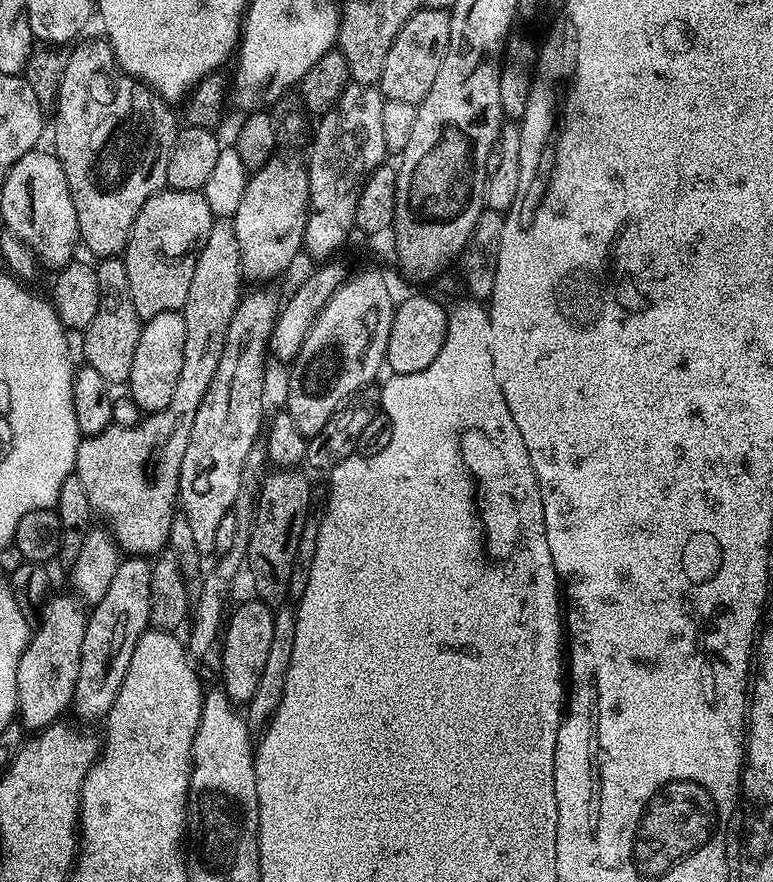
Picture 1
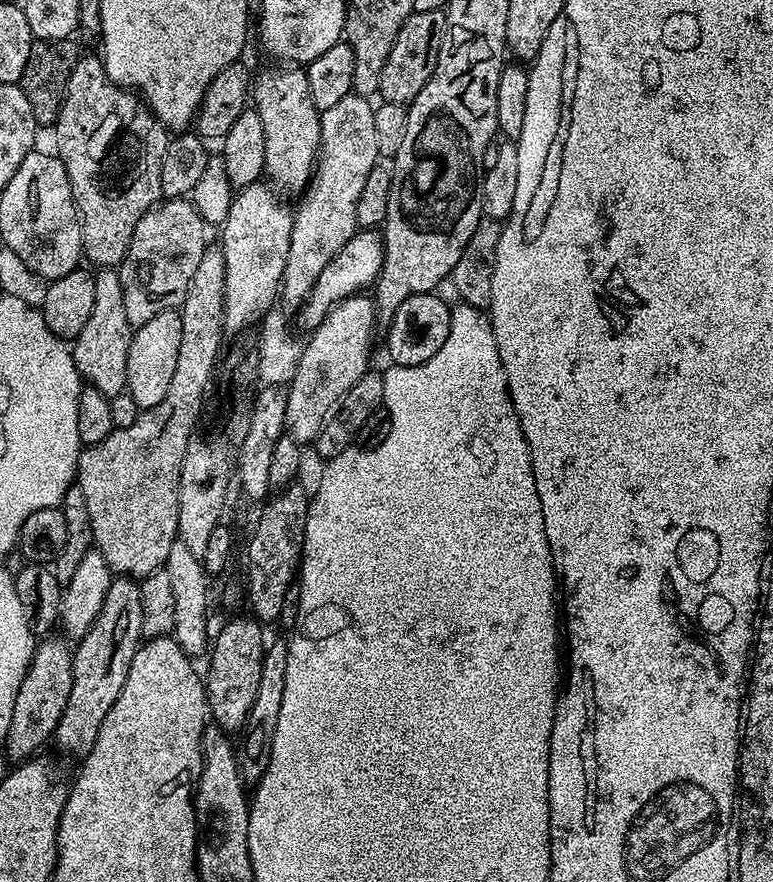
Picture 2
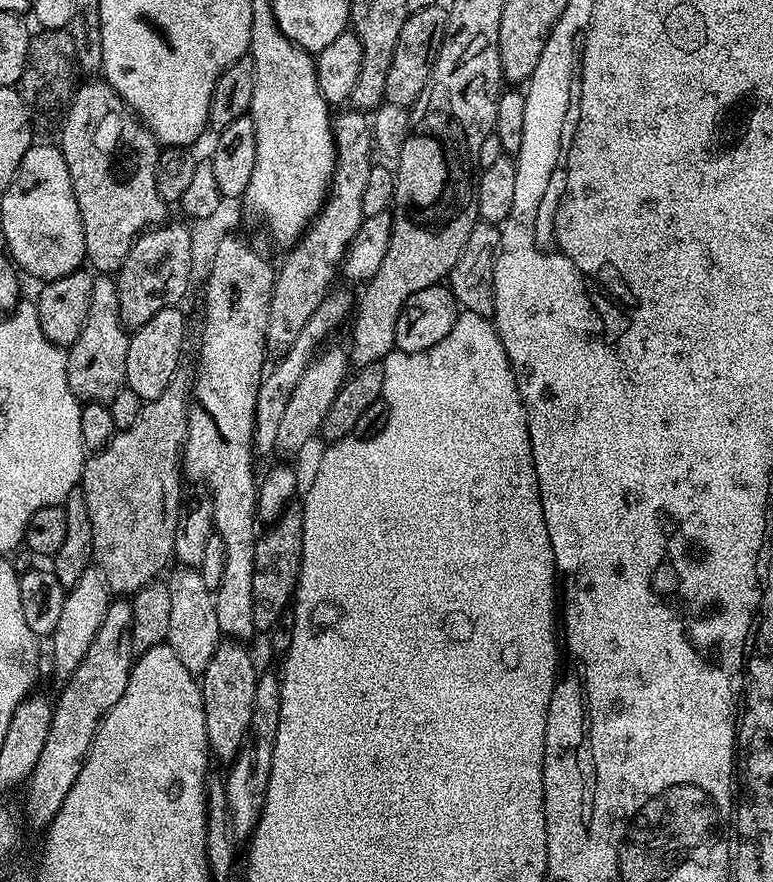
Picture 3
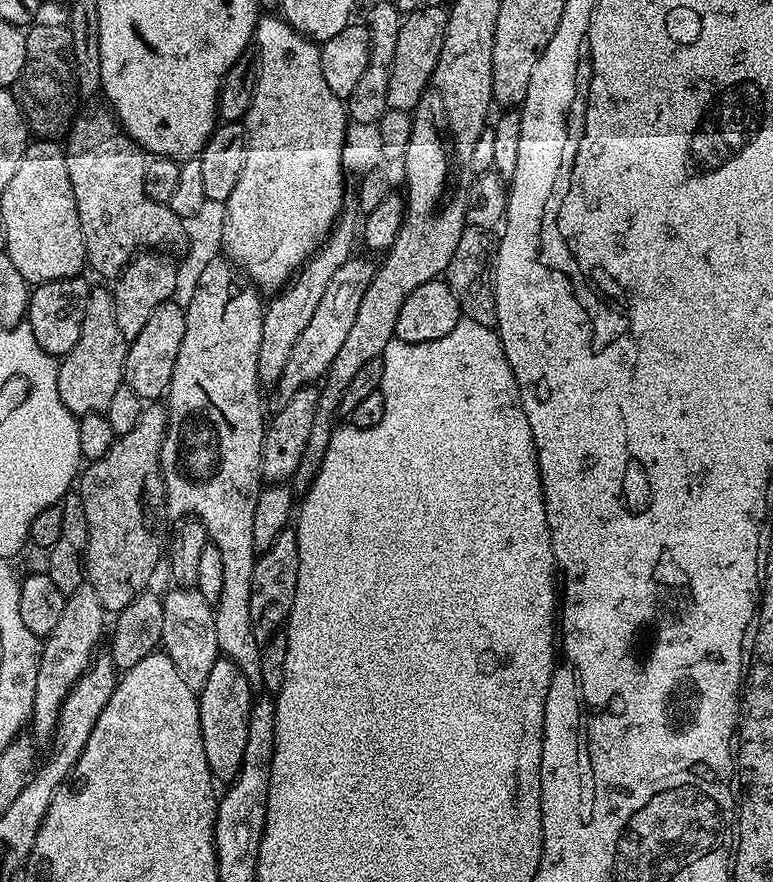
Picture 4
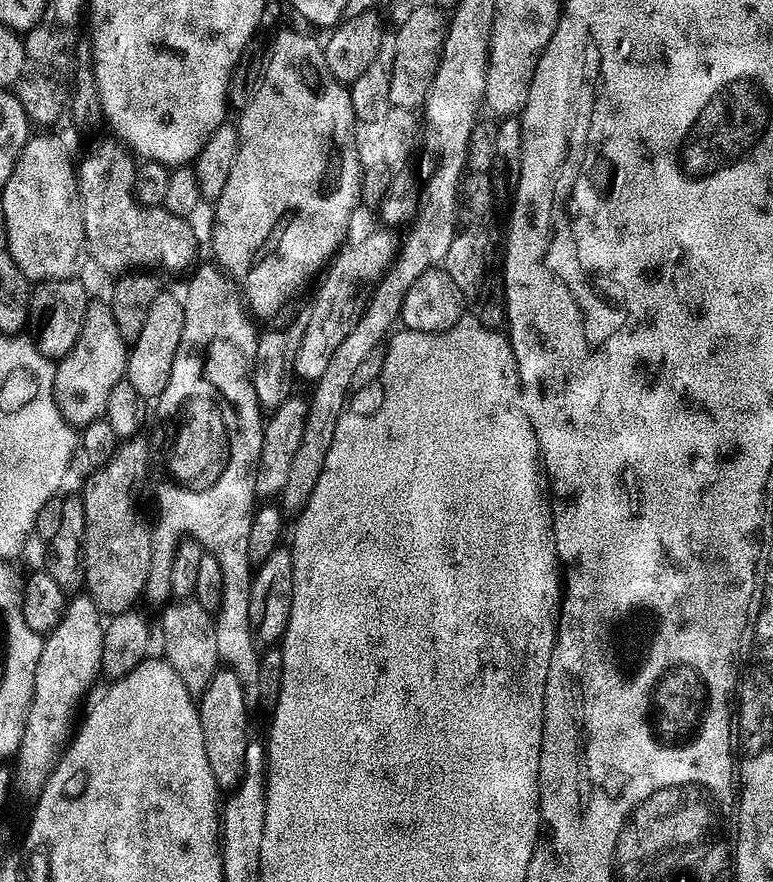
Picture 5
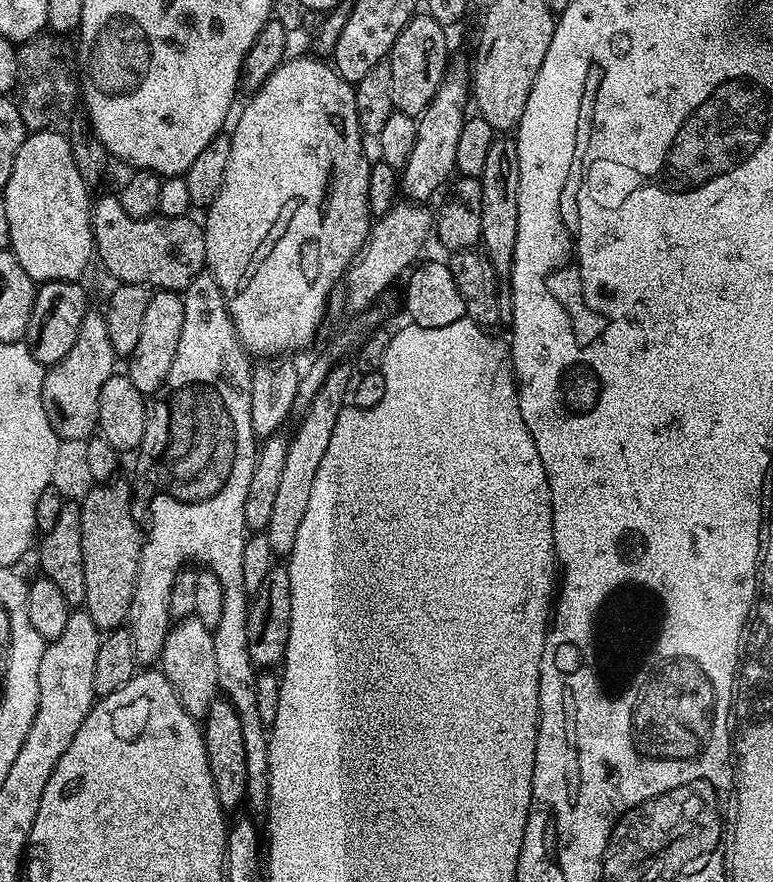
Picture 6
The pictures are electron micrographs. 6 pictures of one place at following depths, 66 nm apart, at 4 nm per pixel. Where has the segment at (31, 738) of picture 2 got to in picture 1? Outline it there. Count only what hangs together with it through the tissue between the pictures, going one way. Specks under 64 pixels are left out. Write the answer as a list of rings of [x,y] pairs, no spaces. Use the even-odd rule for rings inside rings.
[[[53,595],[45,603],[42,619],[39,621],[40,629],[37,632],[35,629],[31,633],[26,650],[18,662],[18,682],[16,683],[18,723],[32,734],[57,723],[63,717],[60,715],[71,709],[74,686],[78,682],[78,666],[86,614],[72,602],[71,595],[68,595],[69,597],[55,596]]]

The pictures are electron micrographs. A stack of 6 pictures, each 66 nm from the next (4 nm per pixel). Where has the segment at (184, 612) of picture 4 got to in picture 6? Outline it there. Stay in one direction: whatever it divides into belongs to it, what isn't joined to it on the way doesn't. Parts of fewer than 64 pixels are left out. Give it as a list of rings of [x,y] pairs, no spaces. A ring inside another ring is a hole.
[[[195,615],[175,621],[174,627],[164,640],[158,664],[164,677],[174,688],[174,694],[186,714],[202,718],[208,713],[212,701],[217,699],[216,683],[220,680],[219,658],[221,659],[213,629],[202,626],[202,622]]]

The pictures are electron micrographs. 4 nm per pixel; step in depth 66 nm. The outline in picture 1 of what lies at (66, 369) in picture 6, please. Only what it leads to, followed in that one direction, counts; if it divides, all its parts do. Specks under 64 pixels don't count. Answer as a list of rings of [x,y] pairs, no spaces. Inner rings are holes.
[[[104,258],[95,265],[98,278],[98,311],[90,321],[90,326],[83,329],[84,360],[89,368],[98,370],[106,378],[109,386],[127,385],[130,378],[130,366],[134,366],[134,350],[138,350],[138,338],[142,321],[130,302],[130,284],[126,282],[126,266],[123,259]]]

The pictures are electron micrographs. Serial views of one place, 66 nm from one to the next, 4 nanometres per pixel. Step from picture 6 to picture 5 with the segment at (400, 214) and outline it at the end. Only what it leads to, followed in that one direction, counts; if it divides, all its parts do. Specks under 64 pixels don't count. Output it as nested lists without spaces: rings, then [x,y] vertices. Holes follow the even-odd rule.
[[[372,232],[365,240],[352,243],[345,243],[329,263],[319,281],[320,289],[312,300],[312,309],[306,313],[306,330],[294,358],[294,372],[299,379],[301,376],[307,382],[322,378],[334,350],[338,350],[338,345],[345,340],[346,334],[350,334],[350,330],[358,326],[358,318],[362,318],[372,292],[396,259],[402,240],[399,235],[396,237],[387,236],[384,232]]]

